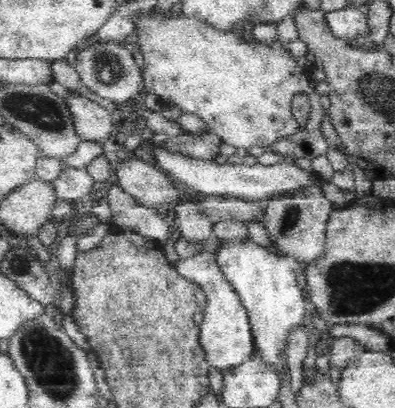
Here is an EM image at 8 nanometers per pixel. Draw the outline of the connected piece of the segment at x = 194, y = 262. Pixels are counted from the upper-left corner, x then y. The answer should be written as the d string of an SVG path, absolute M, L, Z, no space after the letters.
M200 249L193 256L179 260L176 268L192 286L204 293L206 307L203 310L203 321L199 325L200 343L207 362L223 370L244 363L257 347L248 308L244 306L244 300L211 253L208 249Z

